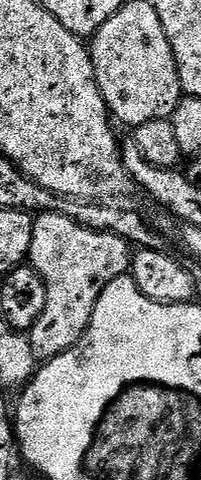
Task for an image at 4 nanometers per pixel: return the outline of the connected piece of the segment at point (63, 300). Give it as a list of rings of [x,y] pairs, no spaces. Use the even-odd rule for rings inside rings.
[[[55,211],[39,214],[32,226],[34,235],[28,261],[46,283],[46,311],[42,311],[42,319],[27,330],[26,336],[30,347],[34,347],[37,362],[43,363],[79,343],[94,315],[98,295],[102,295],[114,279],[131,270],[134,249],[118,235],[79,225],[74,218]]]

